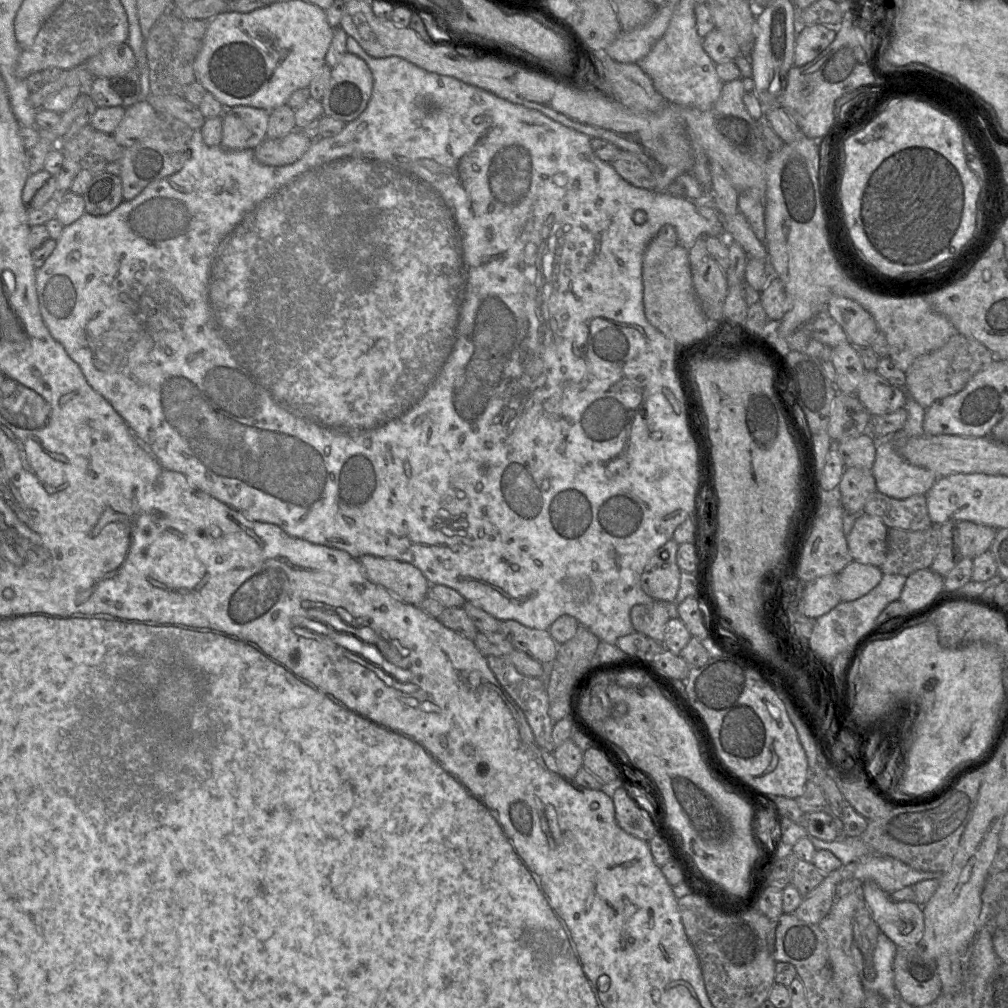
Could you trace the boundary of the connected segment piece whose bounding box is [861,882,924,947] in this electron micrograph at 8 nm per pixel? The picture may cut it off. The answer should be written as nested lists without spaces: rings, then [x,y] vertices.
[[[873,882],[861,884],[863,899],[880,932],[885,934],[897,947],[919,944],[924,932],[923,906],[920,906],[915,901],[894,902],[890,899],[889,894],[882,891]]]

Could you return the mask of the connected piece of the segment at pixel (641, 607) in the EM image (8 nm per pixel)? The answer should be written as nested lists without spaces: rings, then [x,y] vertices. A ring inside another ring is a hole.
[[[665,601],[637,604],[630,610],[630,620],[634,631],[659,643],[664,640],[665,629],[670,620]]]

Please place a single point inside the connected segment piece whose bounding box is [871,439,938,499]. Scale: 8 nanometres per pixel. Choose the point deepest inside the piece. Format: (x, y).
(896, 478)

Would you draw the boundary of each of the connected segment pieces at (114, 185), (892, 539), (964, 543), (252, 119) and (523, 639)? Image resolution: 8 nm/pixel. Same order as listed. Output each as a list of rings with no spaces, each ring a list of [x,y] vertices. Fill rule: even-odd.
[[[110,173],[93,176],[82,197],[85,213],[93,216],[107,215],[123,201],[121,179]]]
[[[937,526],[921,531],[909,531],[889,528],[887,531],[887,553],[883,564],[879,567],[883,574],[910,574],[931,567],[939,549]]]
[[[958,521],[958,522],[949,522],[949,523],[954,523],[955,537],[962,558],[975,559],[976,557],[990,550],[993,541],[995,540],[996,537],[996,532],[997,532],[996,529],[987,525],[971,521]]]
[[[249,106],[225,108],[220,146],[228,151],[255,149],[264,139],[269,112]]]
[[[514,620],[500,621],[499,631],[520,650],[542,664],[552,664],[558,652],[558,644],[548,630],[526,627]]]

